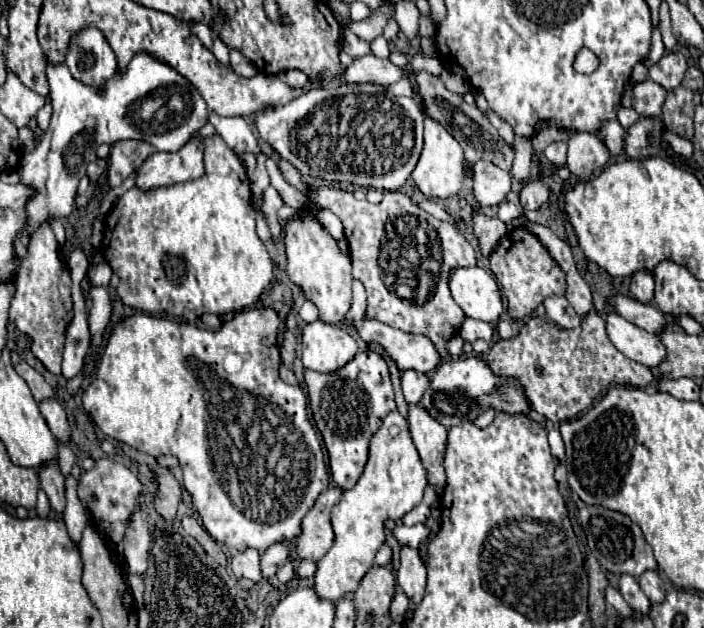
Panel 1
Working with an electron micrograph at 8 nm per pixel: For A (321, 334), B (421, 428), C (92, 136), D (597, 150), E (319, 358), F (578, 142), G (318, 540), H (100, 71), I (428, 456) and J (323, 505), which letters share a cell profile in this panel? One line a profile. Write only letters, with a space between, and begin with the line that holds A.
A E
B I
C
D F
G J
H

